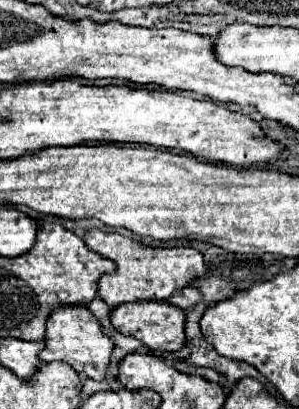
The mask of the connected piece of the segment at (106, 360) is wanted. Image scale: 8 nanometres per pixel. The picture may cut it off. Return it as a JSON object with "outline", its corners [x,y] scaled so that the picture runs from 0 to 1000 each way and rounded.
{"outline":[[[201,748],[167,768],[161,807],[154,807],[154,851],[134,861],[140,885],[221,885],[261,914],[288,914],[308,929],[348,929],[355,900],[368,890],[368,861],[381,856],[381,836],[361,817],[348,817],[341,792],[314,778],[314,768],[288,748]]]}

